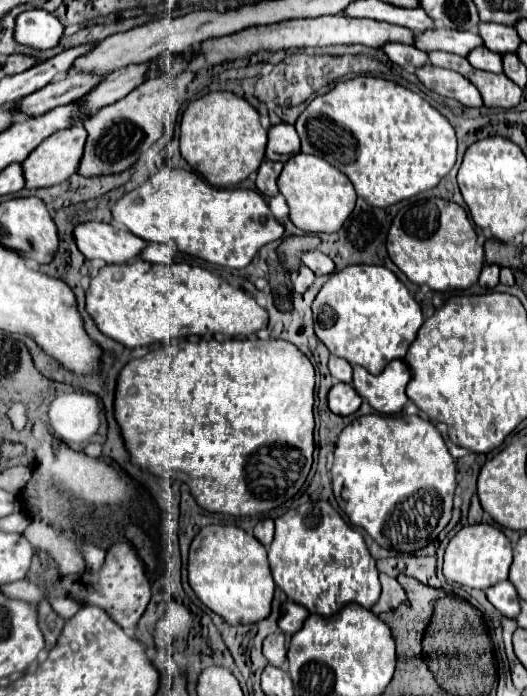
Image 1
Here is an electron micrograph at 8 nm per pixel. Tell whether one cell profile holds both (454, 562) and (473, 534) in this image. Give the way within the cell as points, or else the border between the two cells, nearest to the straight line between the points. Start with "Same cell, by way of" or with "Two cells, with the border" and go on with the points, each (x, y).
Same cell, by way of (471, 553)

